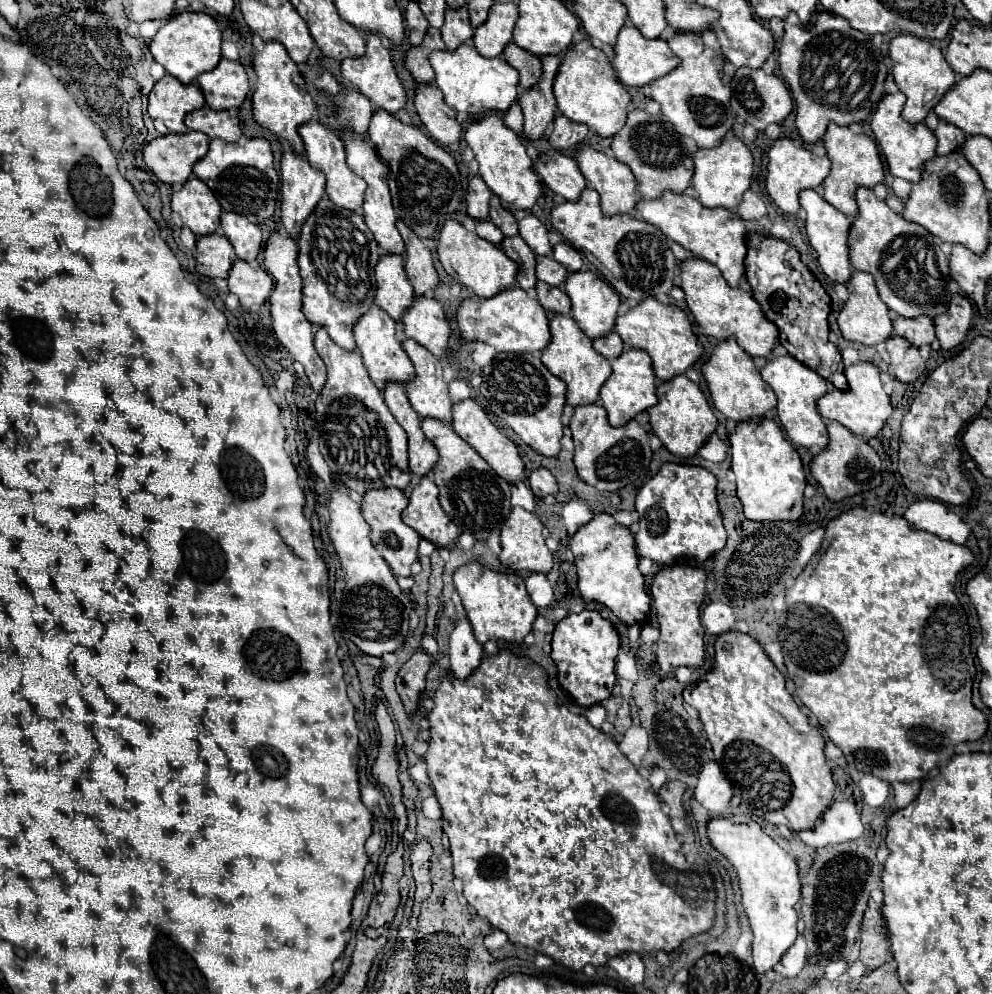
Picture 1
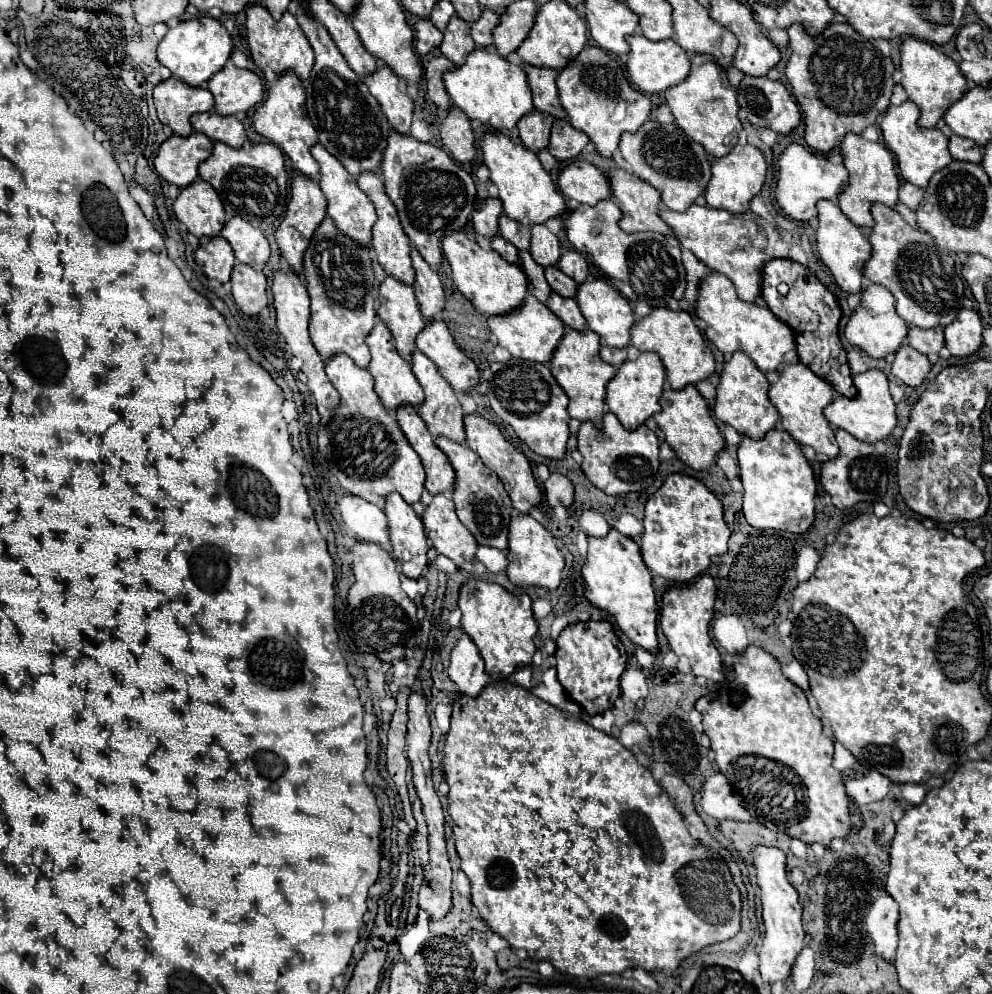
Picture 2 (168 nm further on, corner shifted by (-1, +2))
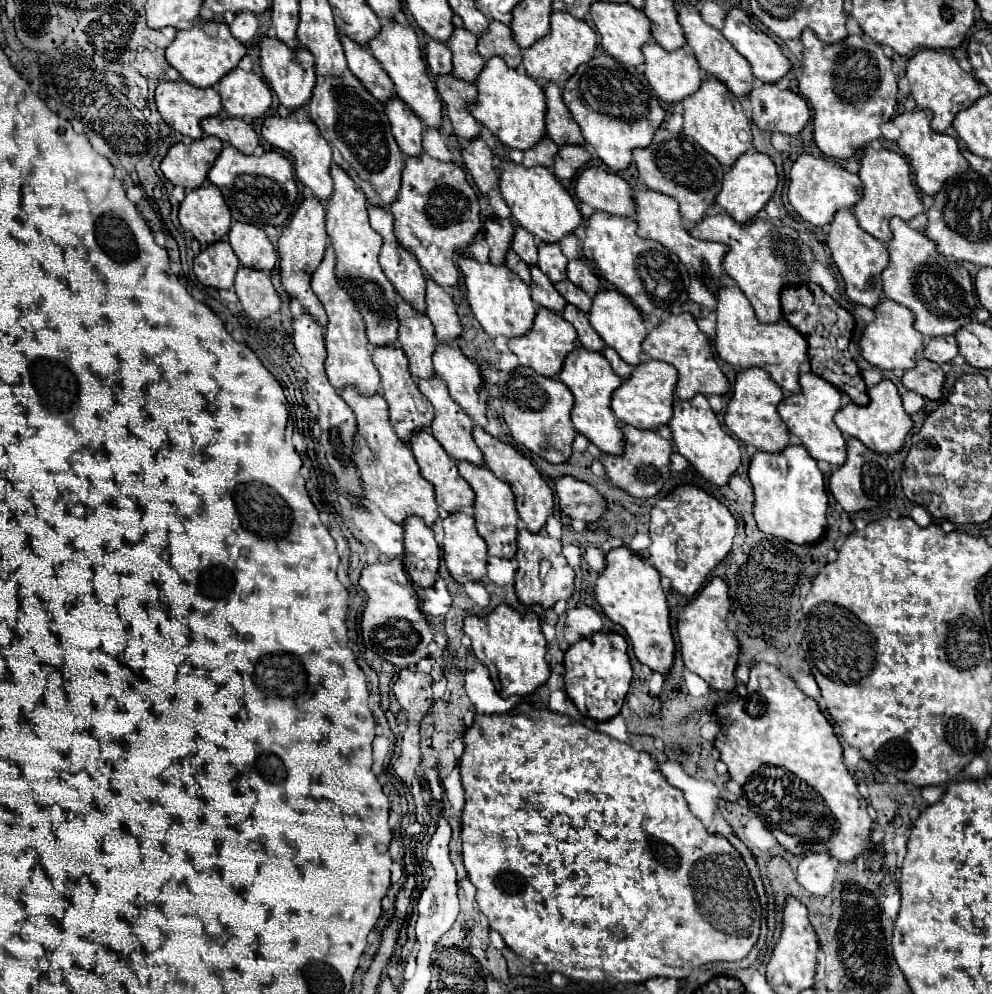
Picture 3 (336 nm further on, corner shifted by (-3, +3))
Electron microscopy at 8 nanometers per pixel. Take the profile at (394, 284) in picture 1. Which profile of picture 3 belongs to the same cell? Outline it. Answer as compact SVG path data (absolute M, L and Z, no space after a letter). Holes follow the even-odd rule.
M399 299L395 307L399 321L399 345L409 359L409 369L415 377L431 377L431 355L435 351L433 325L425 313L419 313L409 301Z

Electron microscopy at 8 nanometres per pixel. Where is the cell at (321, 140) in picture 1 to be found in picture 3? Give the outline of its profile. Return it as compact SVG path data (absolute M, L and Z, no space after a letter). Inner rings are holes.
M331 165L331 177L333 177L333 195L325 203L327 209L327 235L331 239L331 245L337 255L337 279L341 279L341 285L349 289L351 297L357 301L357 307L361 309L361 315L367 325L367 339L373 347L377 345L393 345L397 341L397 317L395 317L395 303L397 303L397 291L391 285L391 281L385 277L377 257L381 251L381 237L373 227L369 225L367 217L367 197L357 185L353 185L353 179L337 165Z

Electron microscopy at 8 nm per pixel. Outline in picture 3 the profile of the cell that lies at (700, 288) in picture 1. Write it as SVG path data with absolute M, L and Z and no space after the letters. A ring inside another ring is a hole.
M735 285L723 287L717 293L715 315L717 315L715 349L723 361L727 361L739 369L761 367L787 393L797 393L801 389L797 377L799 377L799 365L807 359L807 341L797 329L793 329L785 321L761 323L755 317L743 291Z

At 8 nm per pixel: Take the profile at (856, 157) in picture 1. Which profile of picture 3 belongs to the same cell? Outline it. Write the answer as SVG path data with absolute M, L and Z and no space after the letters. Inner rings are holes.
M873 147L863 149L859 165L861 165L859 179L863 181L863 197L853 207L853 215L859 221L859 227L863 231L877 237L879 241L889 241L891 239L891 229L889 229L891 217L901 217L903 221L909 221L911 217L923 213L919 193L913 185L911 169L899 153L893 153L887 149L875 151Z

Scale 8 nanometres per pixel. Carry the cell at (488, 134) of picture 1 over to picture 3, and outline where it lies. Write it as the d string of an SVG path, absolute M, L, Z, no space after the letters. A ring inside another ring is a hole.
M501 163L499 165L499 191L507 201L511 215L519 221L523 229L535 235L539 241L555 243L561 241L567 233L573 233L581 225L581 213L571 199L571 195L563 189L559 179L549 173L545 167L523 167L517 163Z

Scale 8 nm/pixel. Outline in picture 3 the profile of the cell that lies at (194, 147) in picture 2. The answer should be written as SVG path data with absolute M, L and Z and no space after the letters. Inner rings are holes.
M201 137L197 141L191 141L191 143L175 143L165 159L161 161L161 171L163 175L167 177L167 181L171 181L173 185L181 185L185 191L191 191L191 189L197 189L205 183L207 179L207 171L211 169L211 165L215 163L217 155L221 153L221 147L223 143L217 139L217 137Z

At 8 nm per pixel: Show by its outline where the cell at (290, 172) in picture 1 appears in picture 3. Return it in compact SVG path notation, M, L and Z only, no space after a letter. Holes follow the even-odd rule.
M307 197L301 201L293 219L283 229L283 233L277 241L277 251L279 251L279 259L281 259L279 271L281 271L281 281L283 281L283 287L287 289L287 293L295 295L301 301L303 309L309 311L321 325L325 325L327 317L325 317L321 301L317 299L317 295L311 289L311 273L321 263L321 257L323 257L327 245L329 245L329 235L325 231L325 207L317 197Z

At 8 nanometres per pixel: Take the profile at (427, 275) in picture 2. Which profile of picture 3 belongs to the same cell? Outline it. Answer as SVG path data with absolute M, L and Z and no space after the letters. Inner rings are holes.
M425 277L425 283L427 283L427 295L425 295L427 311L425 313L435 327L435 337L439 343L451 343L461 333L461 323L455 311L455 303L441 285L433 283L433 279Z

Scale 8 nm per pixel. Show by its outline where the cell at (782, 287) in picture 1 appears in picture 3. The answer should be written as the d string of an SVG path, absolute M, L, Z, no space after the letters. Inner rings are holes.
M803 283L803 285L787 285L781 291L781 307L783 307L783 319L793 325L797 331L803 333L803 337L809 343L809 361L811 371L831 385L835 385L839 391L847 393L853 403L867 405L867 387L859 375L857 363L849 355L847 347L851 341L851 329L855 325L855 319L847 309L835 303L831 295L827 295L819 285L815 283Z

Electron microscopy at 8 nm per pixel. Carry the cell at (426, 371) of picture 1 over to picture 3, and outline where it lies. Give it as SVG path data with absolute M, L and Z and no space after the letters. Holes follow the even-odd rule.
M433 375L429 379L419 379L417 385L419 385L419 391L431 401L431 405L435 409L435 419L431 423L431 433L441 443L441 447L457 461L469 461L469 463L475 463L475 465L483 465L483 455L481 455L479 447L475 445L475 441L471 437L471 429L475 425L469 419L469 415L451 399L445 381L441 381L441 377Z

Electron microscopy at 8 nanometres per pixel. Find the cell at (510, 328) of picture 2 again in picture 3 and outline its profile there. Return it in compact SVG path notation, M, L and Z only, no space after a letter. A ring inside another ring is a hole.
M539 307L537 315L535 315L535 321L533 321L533 327L529 329L529 333L525 333L521 337L507 339L507 345L519 357L521 365L537 369L537 373L541 373L541 375L555 377L561 371L567 353L573 351L579 345L579 341L577 341L577 333L575 333L575 329L573 329L571 323L567 323L555 311Z

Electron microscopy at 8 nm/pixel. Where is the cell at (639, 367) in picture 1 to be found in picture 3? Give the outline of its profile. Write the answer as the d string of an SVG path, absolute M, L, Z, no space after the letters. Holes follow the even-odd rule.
M647 361L633 367L631 377L623 379L621 387L613 393L611 409L615 417L627 425L637 429L657 429L659 425L667 425L673 415L673 389L677 383L677 369L663 361Z

